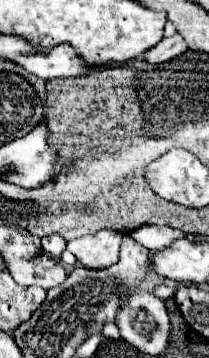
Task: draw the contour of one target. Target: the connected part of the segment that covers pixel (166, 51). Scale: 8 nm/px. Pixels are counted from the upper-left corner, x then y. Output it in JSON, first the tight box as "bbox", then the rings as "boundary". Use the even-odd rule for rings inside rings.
{"bbox":[143,34,187,64],"boundary":[[[173,34],[173,36],[169,36],[169,38],[163,38],[157,46],[149,48],[143,58],[145,58],[145,62],[149,62],[149,64],[159,64],[159,62],[167,62],[167,60],[183,54],[185,50],[187,50],[187,44],[185,44],[183,36]]]}

